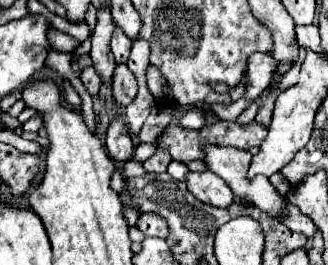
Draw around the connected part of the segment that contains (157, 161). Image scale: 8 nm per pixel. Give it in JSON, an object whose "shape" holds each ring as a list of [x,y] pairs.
{"shape":[[[156,151],[150,159],[144,161],[144,169],[152,171],[152,173],[162,173],[162,171],[166,171],[170,161],[172,161],[172,157],[166,151]]]}

